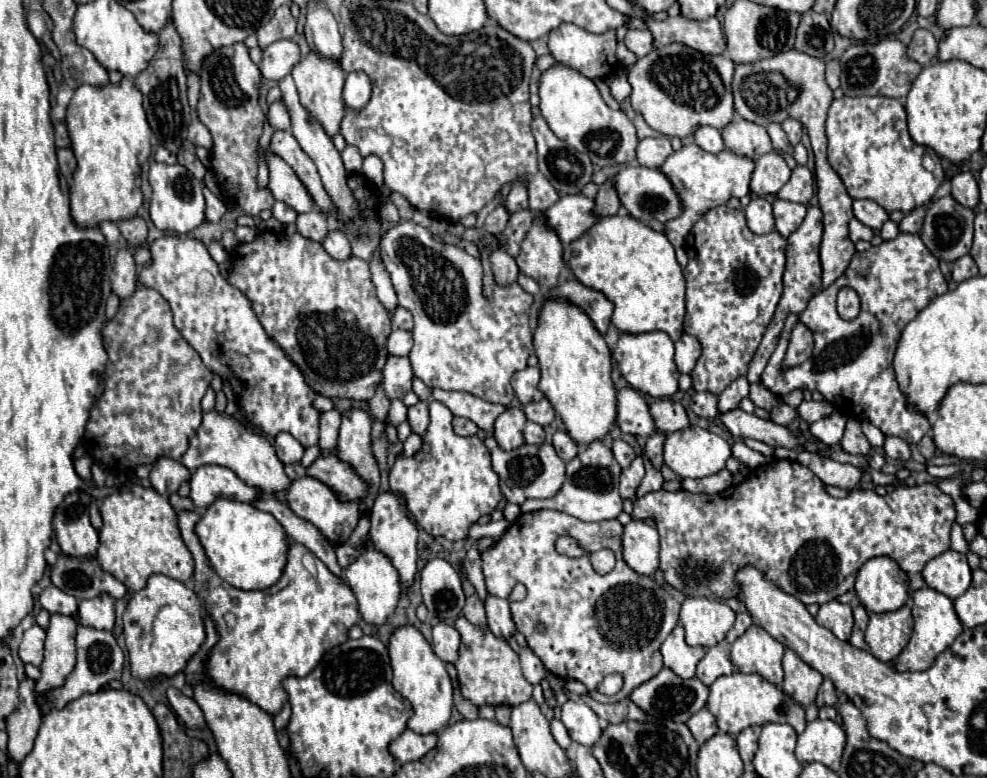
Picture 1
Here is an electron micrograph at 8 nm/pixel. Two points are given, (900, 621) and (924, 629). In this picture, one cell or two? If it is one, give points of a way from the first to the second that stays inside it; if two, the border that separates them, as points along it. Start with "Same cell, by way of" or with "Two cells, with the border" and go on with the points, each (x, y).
Two cells, with the border (892, 664), (899, 656), (899, 653), (909, 644), (913, 632), (914, 619), (910, 605)

